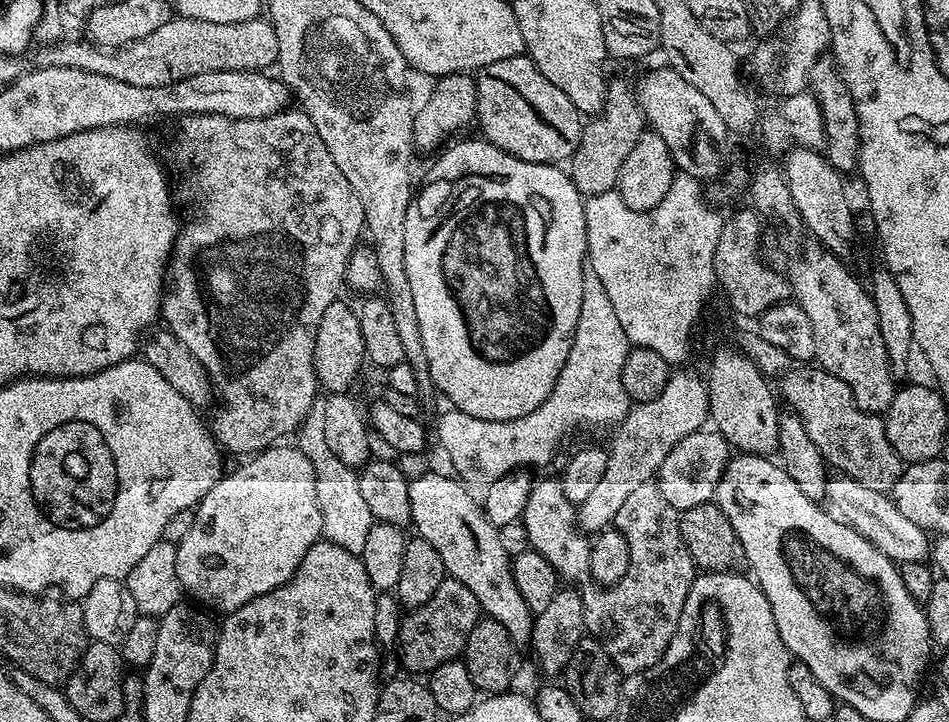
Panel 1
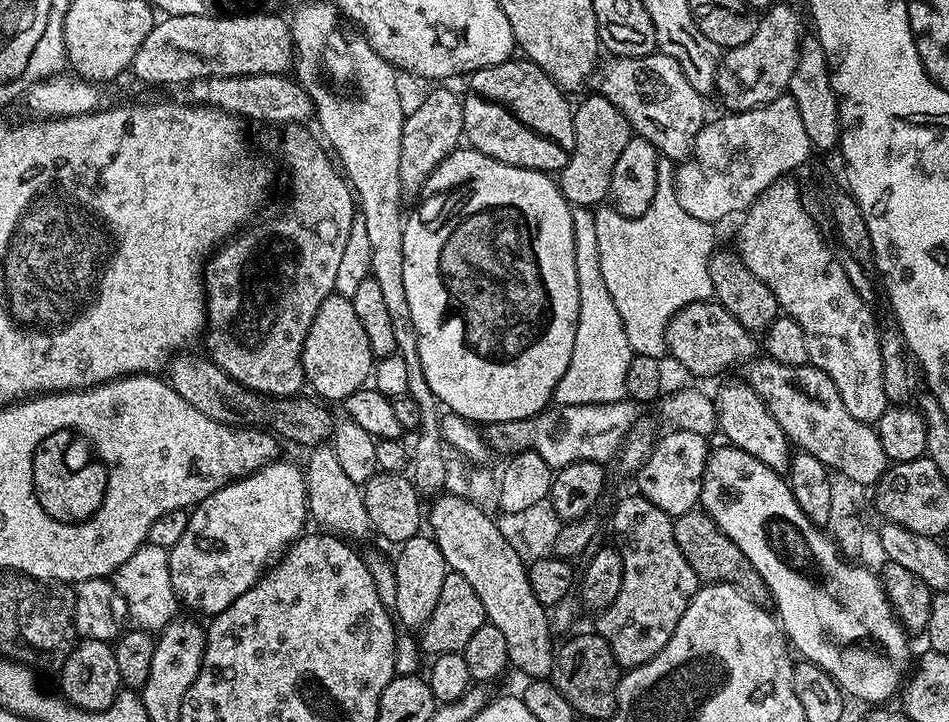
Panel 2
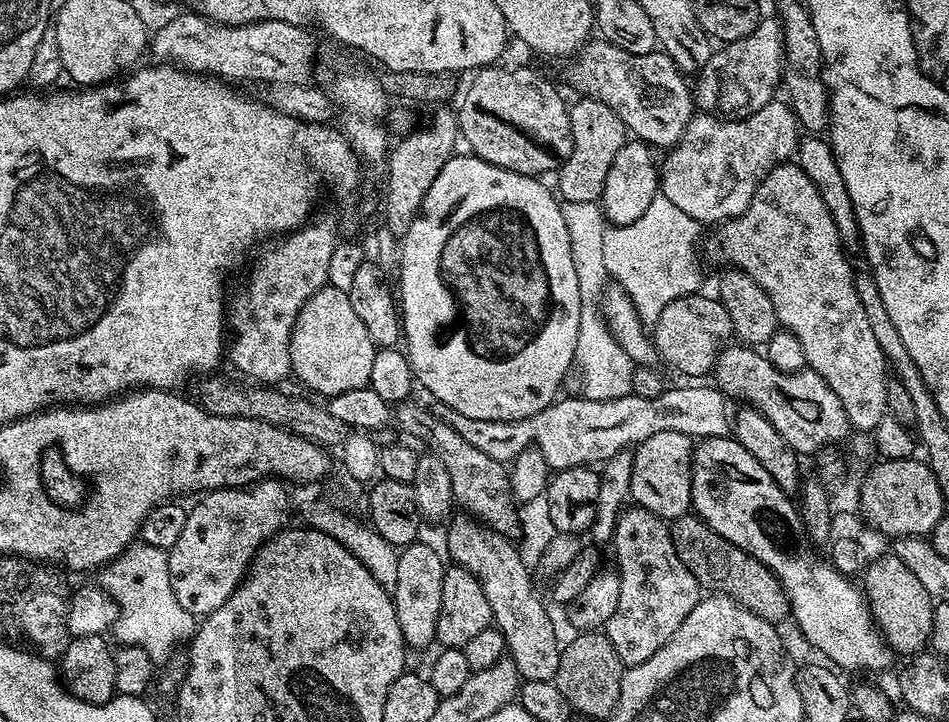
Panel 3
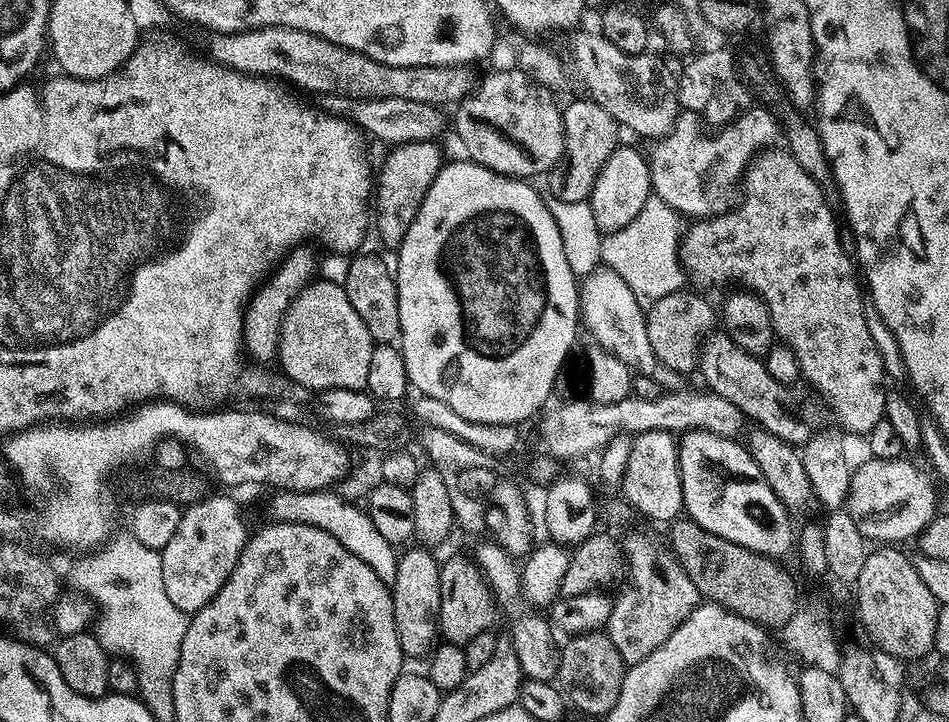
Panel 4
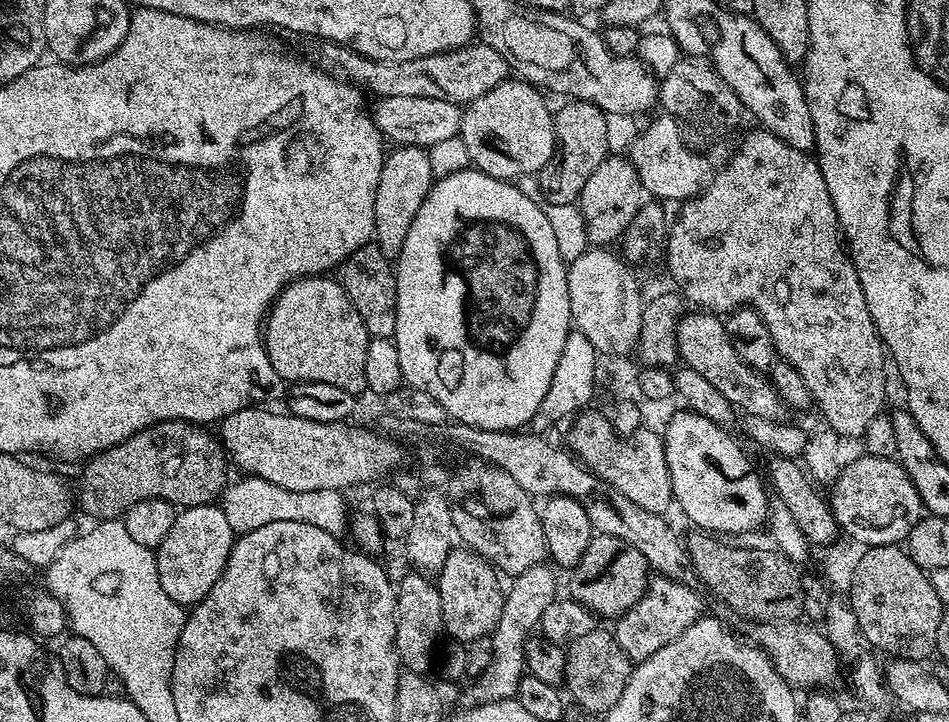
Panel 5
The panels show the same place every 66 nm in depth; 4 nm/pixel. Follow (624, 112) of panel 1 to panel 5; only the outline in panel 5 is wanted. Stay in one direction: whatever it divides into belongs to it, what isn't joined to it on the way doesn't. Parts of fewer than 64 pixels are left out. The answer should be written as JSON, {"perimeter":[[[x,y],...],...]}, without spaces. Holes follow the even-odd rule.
{"perimeter":[[[572,100],[567,102],[554,112],[554,123],[556,126],[556,155],[554,163],[539,177],[540,188],[544,191],[545,201],[548,204],[576,204],[582,194],[582,186],[586,186],[590,174],[602,166],[602,162],[610,154],[608,148],[608,120],[606,113],[597,104],[591,104],[588,100]]]}

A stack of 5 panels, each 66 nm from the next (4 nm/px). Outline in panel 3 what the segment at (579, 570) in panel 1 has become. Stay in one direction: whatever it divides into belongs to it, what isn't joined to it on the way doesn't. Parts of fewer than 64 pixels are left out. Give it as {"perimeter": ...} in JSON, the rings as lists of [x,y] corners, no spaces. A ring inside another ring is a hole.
{"perimeter":[[[628,506],[616,520],[616,560],[620,563],[620,597],[606,634],[626,666],[654,658],[686,622],[690,610],[702,599],[700,583],[686,570],[674,550],[669,521],[639,506]]]}

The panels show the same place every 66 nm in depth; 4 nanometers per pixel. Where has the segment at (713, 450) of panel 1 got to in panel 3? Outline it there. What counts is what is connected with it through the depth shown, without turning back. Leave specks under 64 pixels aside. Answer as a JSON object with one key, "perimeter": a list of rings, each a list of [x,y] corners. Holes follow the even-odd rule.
{"perimeter":[[[666,430],[635,445],[631,453],[633,473],[630,474],[631,499],[639,507],[658,514],[669,522],[685,515],[692,508],[693,441],[681,432]]]}

